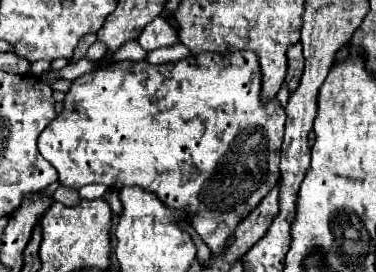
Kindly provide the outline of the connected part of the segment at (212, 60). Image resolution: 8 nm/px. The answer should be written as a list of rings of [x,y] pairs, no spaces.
[[[207,52],[197,58],[189,56],[185,60],[167,62],[159,66],[151,66],[145,60],[115,62],[111,64],[111,68],[91,70],[71,82],[71,88],[63,100],[63,110],[51,120],[51,124],[39,136],[39,152],[59,172],[59,184],[65,188],[79,190],[81,186],[87,184],[105,184],[111,188],[141,186],[147,188],[149,192],[155,192],[157,196],[163,196],[163,200],[167,200],[167,204],[175,204],[175,208],[187,208],[187,212],[191,212],[191,226],[195,228],[195,232],[209,246],[213,256],[221,256],[227,250],[227,240],[237,228],[237,224],[267,196],[267,190],[271,190],[279,180],[279,150],[283,142],[285,110],[279,106],[277,100],[261,104],[259,88],[261,88],[261,74],[259,74],[259,62],[255,52],[229,52],[227,56]]]

